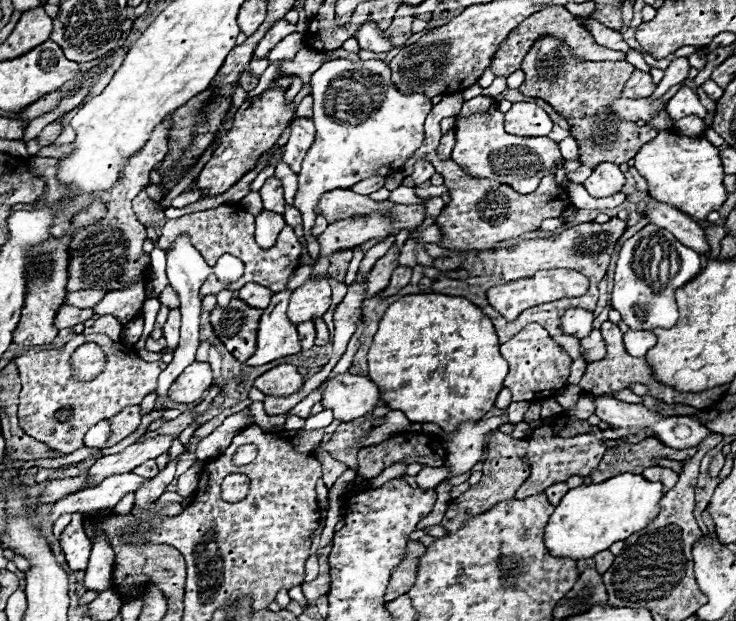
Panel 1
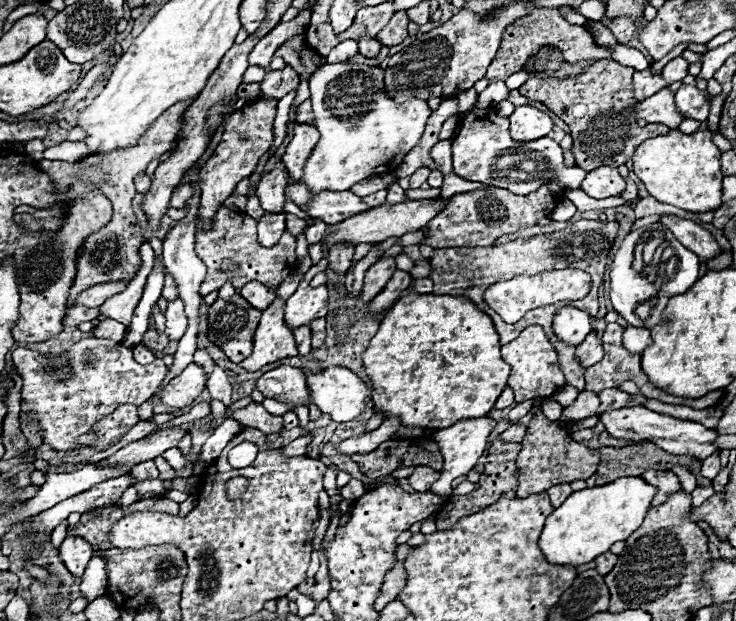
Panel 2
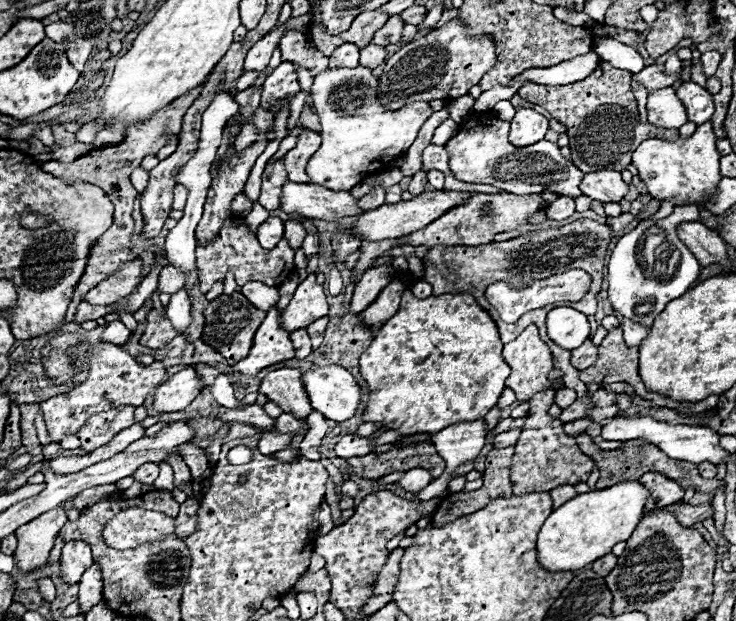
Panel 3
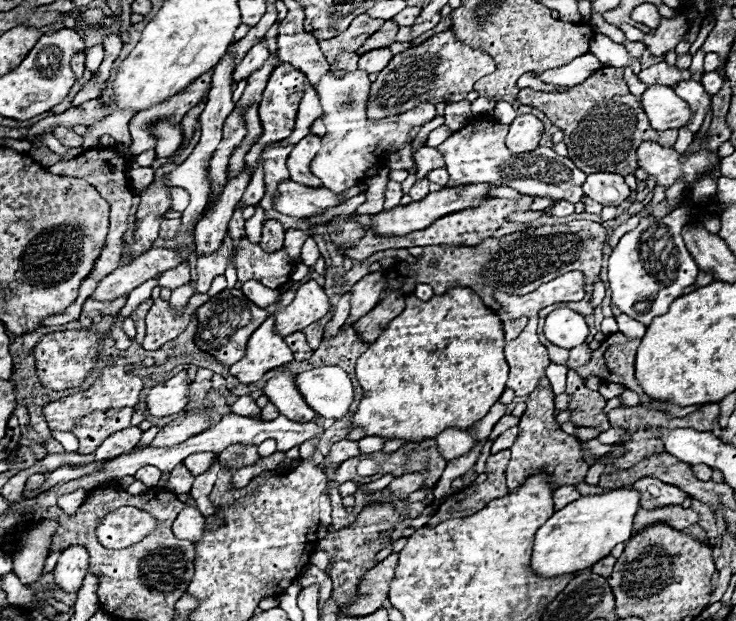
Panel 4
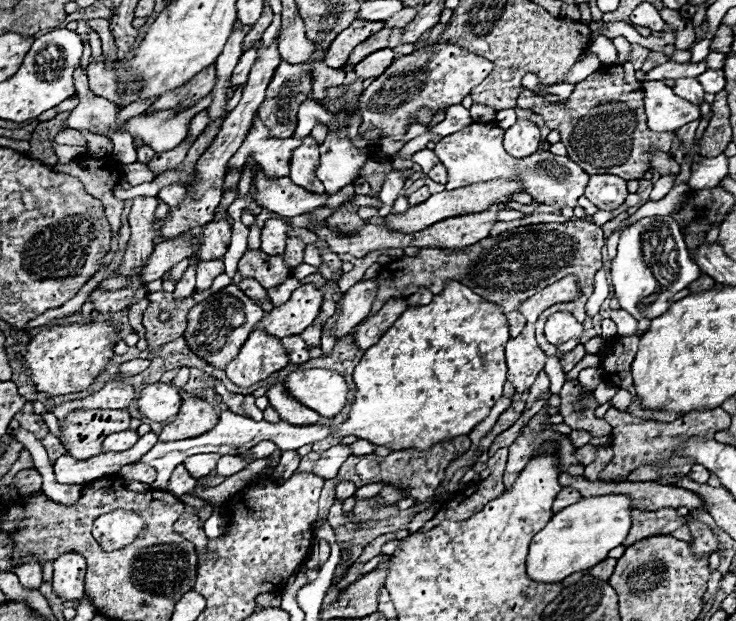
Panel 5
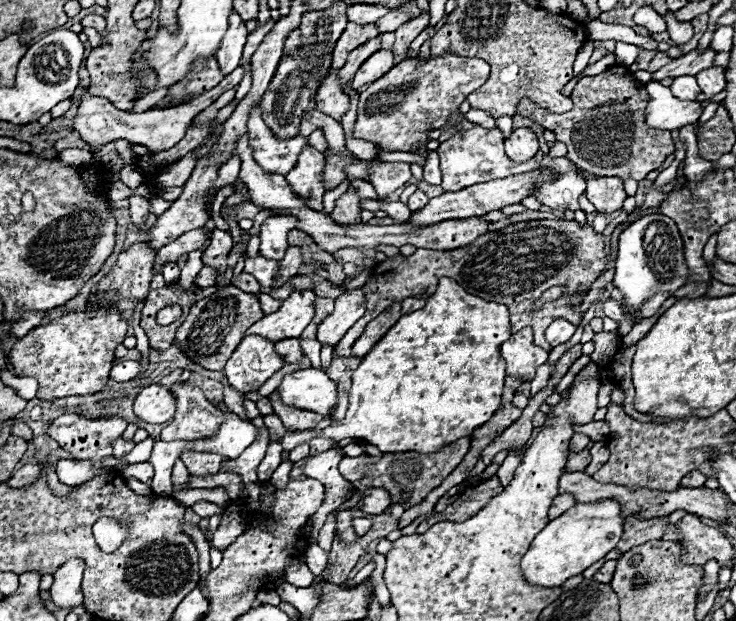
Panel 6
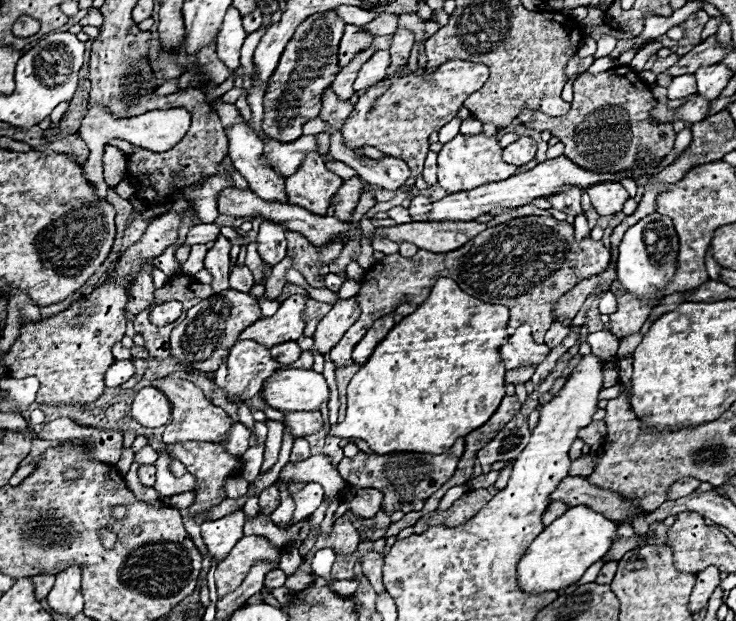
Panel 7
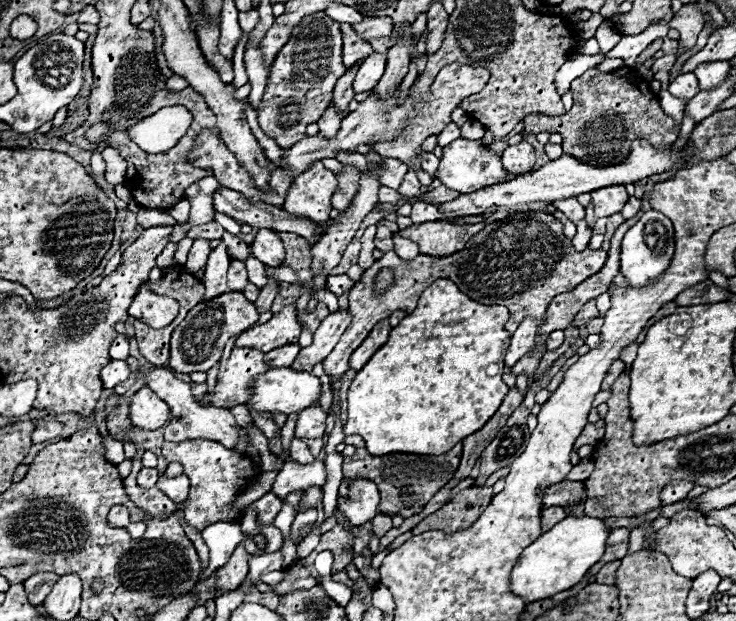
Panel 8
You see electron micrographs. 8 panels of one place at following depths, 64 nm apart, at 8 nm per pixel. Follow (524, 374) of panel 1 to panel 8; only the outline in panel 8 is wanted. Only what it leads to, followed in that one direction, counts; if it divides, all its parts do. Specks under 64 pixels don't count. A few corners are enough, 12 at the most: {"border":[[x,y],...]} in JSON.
{"border":[[524,318],[506,350],[514,366],[534,346],[536,320]]}

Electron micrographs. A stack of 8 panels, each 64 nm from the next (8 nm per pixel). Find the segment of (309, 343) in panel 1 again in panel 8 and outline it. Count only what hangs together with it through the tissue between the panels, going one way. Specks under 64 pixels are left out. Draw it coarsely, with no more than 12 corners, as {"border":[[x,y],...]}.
{"border":[[298,344],[280,346],[264,354],[270,366],[292,366]]}

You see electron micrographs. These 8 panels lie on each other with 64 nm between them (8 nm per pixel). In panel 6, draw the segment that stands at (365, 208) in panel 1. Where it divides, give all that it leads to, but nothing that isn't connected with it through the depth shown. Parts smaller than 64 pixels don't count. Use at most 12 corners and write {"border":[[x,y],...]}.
{"border":[[248,134],[236,140],[240,180],[256,206],[290,210],[306,206],[284,176],[262,172]]}

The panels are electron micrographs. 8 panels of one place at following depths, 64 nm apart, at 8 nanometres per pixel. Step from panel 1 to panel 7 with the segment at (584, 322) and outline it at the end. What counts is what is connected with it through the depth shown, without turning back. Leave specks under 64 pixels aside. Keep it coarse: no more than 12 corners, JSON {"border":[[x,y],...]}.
{"border":[[554,324],[544,338],[548,348],[556,348],[570,332],[568,326]]}

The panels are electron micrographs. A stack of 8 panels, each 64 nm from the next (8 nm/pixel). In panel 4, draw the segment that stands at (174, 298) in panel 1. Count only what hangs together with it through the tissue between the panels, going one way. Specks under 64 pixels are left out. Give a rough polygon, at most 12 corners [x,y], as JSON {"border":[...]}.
{"border":[[182,262],[158,278],[162,288],[178,288],[190,280],[190,266]]}

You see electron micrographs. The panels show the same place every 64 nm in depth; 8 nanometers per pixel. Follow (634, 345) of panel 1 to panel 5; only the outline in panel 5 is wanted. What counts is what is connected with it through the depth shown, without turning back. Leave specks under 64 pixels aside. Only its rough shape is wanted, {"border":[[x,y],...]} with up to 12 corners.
{"border":[[610,310],[618,336],[632,336],[638,322],[626,310]]}

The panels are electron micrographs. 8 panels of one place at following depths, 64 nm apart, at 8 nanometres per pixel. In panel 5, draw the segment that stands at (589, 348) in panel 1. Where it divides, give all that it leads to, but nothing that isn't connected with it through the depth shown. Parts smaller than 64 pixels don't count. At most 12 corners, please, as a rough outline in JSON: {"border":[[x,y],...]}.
{"border":[[582,344],[564,354],[560,360],[562,370],[570,372],[572,366],[584,358]]}

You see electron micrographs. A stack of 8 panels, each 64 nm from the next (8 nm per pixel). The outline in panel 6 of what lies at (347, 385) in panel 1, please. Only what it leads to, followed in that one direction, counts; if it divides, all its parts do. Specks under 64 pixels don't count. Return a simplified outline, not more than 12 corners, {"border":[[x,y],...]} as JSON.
{"border":[[316,368],[286,374],[284,406],[330,414],[336,382]]}

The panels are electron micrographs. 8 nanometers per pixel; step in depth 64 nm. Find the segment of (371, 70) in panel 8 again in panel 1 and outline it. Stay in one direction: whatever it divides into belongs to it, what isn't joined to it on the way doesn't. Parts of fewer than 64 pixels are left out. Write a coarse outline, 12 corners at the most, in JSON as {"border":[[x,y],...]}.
{"border":[[372,22],[356,36],[360,50],[390,52],[394,46]]}

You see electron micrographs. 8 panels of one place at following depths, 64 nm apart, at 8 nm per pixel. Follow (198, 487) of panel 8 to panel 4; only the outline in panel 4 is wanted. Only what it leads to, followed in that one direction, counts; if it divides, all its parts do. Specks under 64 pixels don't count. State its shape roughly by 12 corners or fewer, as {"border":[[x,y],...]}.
{"border":[[192,454],[186,458],[186,468],[210,468],[216,454]]}

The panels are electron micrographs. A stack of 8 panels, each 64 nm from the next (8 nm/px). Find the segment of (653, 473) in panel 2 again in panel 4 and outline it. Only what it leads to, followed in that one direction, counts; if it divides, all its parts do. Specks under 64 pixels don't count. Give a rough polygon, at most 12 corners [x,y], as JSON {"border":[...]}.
{"border":[[656,478],[630,486],[646,510],[680,506],[688,494]]}

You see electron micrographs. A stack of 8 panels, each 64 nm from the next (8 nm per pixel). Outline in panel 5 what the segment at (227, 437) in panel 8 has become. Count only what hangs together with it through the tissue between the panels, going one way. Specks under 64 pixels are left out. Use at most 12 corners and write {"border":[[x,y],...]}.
{"border":[[180,390],[176,420],[162,442],[200,436],[218,422],[216,410],[194,392]]}

